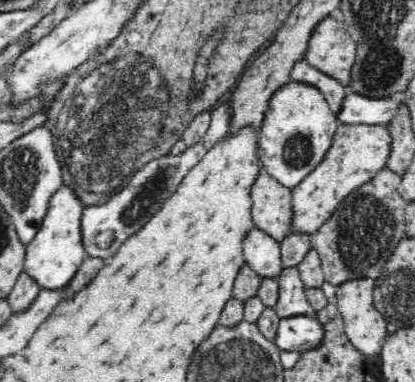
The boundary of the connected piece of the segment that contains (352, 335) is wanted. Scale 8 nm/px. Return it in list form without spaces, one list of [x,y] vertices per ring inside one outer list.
[[[360,278],[360,280],[348,280],[336,288],[337,308],[344,321],[346,337],[364,355],[378,355],[381,352],[384,340],[388,338],[388,323],[384,315],[378,312],[373,304],[373,292],[375,279]]]

